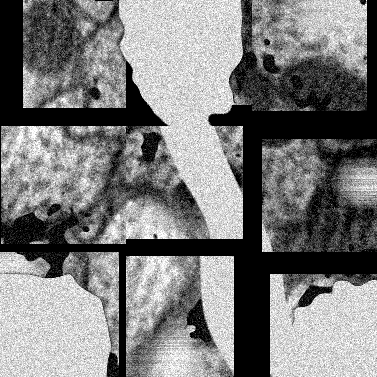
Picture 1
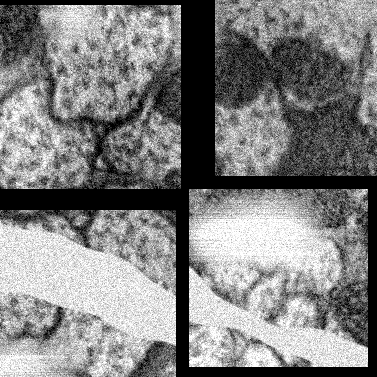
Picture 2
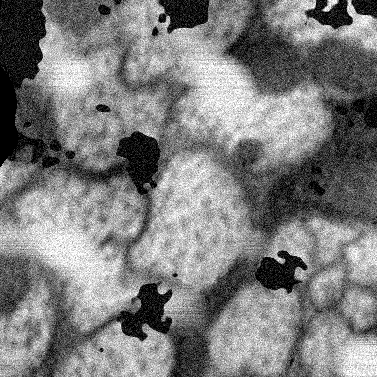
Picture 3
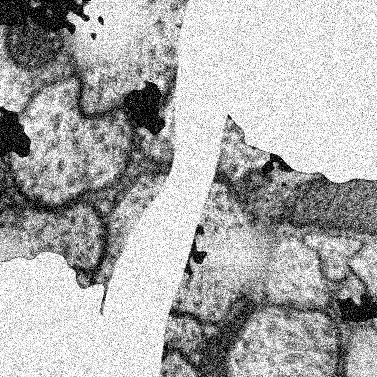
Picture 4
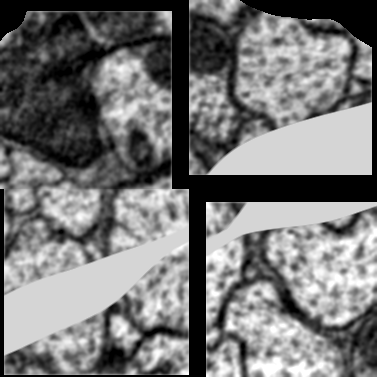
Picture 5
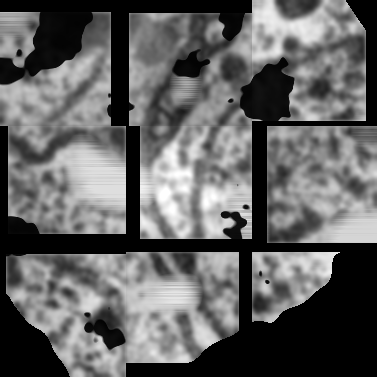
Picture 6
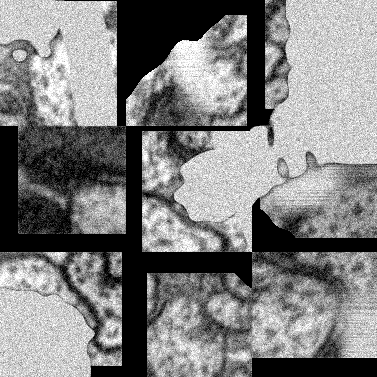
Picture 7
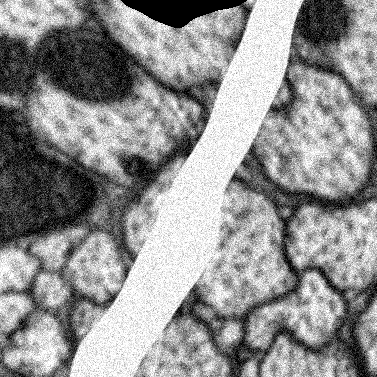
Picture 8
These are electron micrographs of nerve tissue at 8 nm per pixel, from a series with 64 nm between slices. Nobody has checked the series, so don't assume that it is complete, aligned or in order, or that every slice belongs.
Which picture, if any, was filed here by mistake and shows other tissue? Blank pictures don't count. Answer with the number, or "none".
6

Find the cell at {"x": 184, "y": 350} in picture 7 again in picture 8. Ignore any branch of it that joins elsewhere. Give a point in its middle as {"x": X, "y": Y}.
{"x": 175, "y": 371}

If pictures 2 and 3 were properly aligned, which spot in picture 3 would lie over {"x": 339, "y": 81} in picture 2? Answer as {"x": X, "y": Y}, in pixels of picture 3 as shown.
{"x": 376, "y": 78}

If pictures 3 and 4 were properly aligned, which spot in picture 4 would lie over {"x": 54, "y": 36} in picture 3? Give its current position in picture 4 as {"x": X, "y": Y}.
{"x": 8, "y": 81}

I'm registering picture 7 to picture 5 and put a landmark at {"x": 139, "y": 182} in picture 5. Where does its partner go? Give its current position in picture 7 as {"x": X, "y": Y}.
{"x": 36, "y": 94}

